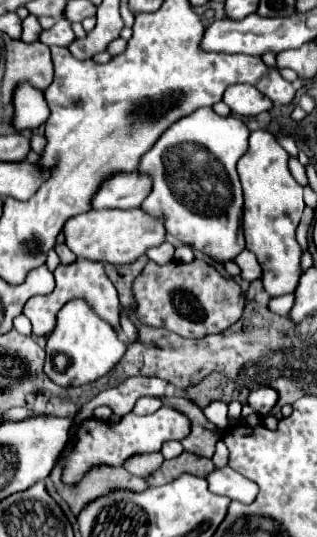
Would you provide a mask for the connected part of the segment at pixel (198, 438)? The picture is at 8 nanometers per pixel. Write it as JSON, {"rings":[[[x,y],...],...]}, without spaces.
{"rings":[[[191,424],[191,432],[189,432],[187,438],[181,440],[181,444],[183,444],[183,448],[185,448],[187,452],[193,452],[193,454],[211,458],[211,456],[215,454],[215,442],[217,442],[217,440],[219,440],[219,438],[213,436],[211,432],[203,430],[201,426]]]}

